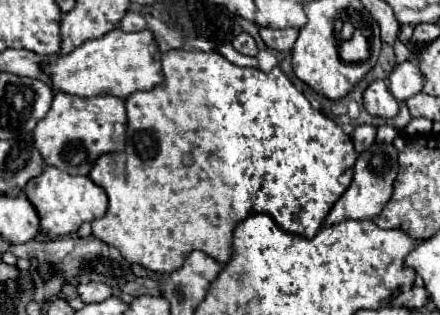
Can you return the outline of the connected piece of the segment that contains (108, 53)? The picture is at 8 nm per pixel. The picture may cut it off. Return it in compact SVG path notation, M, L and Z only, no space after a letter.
M114 28L100 38L86 40L70 54L44 58L44 72L50 76L50 84L56 92L88 98L100 94L128 98L132 92L152 90L164 80L160 66L160 50L150 30L122 32L120 28Z

